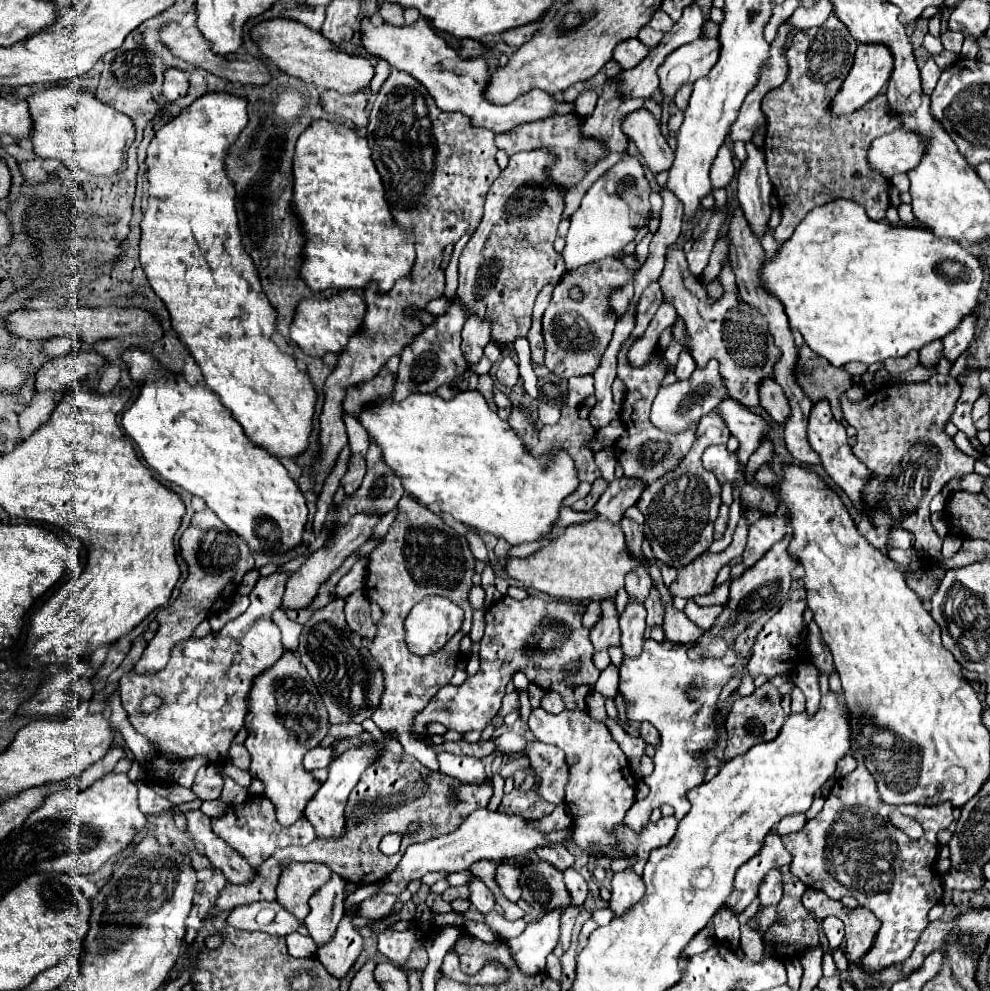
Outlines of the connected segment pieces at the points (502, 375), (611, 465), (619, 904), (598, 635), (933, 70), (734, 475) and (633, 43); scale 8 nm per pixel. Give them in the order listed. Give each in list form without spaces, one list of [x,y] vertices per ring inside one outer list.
[[[503,356],[503,360],[499,362],[499,368],[497,368],[497,380],[505,386],[513,386],[517,382],[517,364],[509,358],[509,356]]]
[[[607,448],[607,450],[599,450],[599,452],[595,452],[595,462],[597,462],[597,466],[599,466],[603,478],[611,482],[611,480],[615,478],[615,464],[617,464],[613,450]]]
[[[627,868],[621,872],[615,872],[611,878],[611,902],[615,916],[621,916],[627,908],[631,908],[635,902],[639,902],[645,894],[645,882],[635,870]]]
[[[603,602],[603,618],[591,628],[591,642],[595,646],[595,650],[607,650],[611,646],[619,644],[619,618],[615,612],[615,604],[613,602]]]
[[[927,60],[923,66],[921,66],[921,82],[923,82],[923,92],[929,96],[935,86],[937,86],[937,80],[939,80],[939,74],[941,74],[941,68],[931,60]]]
[[[723,444],[721,446],[709,446],[703,452],[703,466],[707,470],[711,470],[721,484],[725,484],[725,480],[731,484],[739,482],[739,486],[745,484],[745,476],[737,470],[739,468],[737,454],[729,454]]]
[[[631,38],[631,40],[621,42],[621,44],[615,48],[613,58],[621,64],[623,70],[631,70],[631,68],[635,68],[647,54],[649,54],[649,48],[643,46],[637,38]]]

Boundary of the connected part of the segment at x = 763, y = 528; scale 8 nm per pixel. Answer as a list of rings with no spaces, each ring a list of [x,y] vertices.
[[[763,514],[755,524],[749,526],[749,540],[743,552],[743,562],[731,568],[731,580],[739,578],[747,568],[751,568],[773,544],[783,540],[787,534],[787,516]]]

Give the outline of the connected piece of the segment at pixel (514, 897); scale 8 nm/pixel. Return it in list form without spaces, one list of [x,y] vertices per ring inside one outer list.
[[[527,856],[499,862],[495,880],[497,880],[497,884],[501,884],[501,890],[509,902],[517,902],[521,898],[521,884],[519,884],[521,868],[529,862],[531,862],[531,858],[527,858]]]

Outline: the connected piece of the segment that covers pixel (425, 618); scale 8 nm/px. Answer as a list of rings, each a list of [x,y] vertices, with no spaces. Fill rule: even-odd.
[[[427,596],[423,602],[413,606],[413,610],[409,612],[409,616],[405,620],[407,648],[419,656],[435,654],[457,634],[457,630],[461,626],[463,626],[463,610],[457,604],[453,604],[441,596]]]

